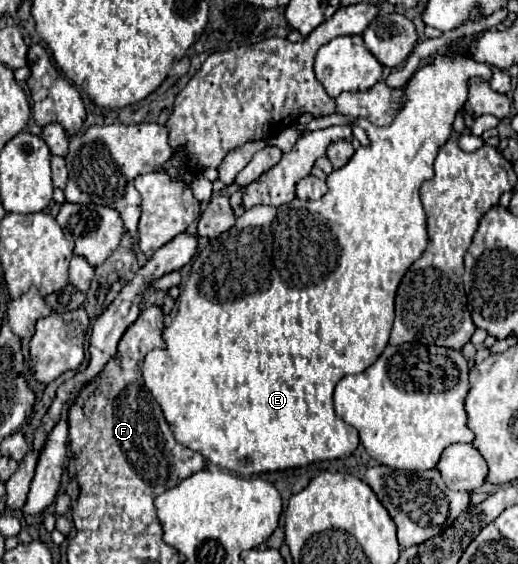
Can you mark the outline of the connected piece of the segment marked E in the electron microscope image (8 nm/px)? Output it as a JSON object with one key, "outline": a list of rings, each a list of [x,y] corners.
{"outline":[[[451,42],[449,48],[445,52],[437,52],[433,56],[431,64],[421,66],[411,80],[405,86],[405,94],[401,98],[401,106],[395,112],[395,118],[389,126],[381,128],[371,124],[369,120],[361,120],[361,118],[353,118],[352,116],[343,116],[339,114],[331,114],[329,116],[321,116],[314,118],[308,124],[293,123],[292,127],[301,132],[312,132],[324,129],[333,125],[350,125],[360,126],[363,128],[369,138],[369,146],[359,146],[359,150],[355,150],[353,158],[333,170],[327,176],[327,186],[329,192],[321,198],[321,200],[299,200],[295,198],[289,204],[283,206],[255,206],[251,210],[247,210],[241,218],[237,218],[237,224],[227,230],[225,234],[221,234],[219,238],[207,242],[207,246],[203,246],[197,256],[193,258],[193,268],[191,274],[187,278],[187,284],[179,296],[179,310],[175,320],[163,330],[163,340],[167,344],[167,348],[154,349],[150,351],[143,362],[143,378],[145,378],[145,386],[149,388],[149,392],[155,396],[155,400],[159,402],[165,420],[169,422],[175,440],[195,452],[199,452],[205,460],[227,468],[231,472],[241,474],[243,478],[249,478],[251,474],[261,474],[261,472],[275,472],[275,470],[289,470],[289,468],[299,468],[299,466],[307,466],[313,462],[321,462],[321,460],[333,460],[333,458],[347,458],[353,454],[353,450],[359,446],[359,434],[353,426],[349,426],[343,418],[339,418],[333,410],[333,388],[335,384],[349,374],[359,374],[363,370],[367,370],[385,350],[385,346],[389,344],[389,334],[393,328],[393,298],[397,292],[397,286],[401,282],[401,278],[405,276],[405,270],[409,270],[409,266],[421,258],[421,254],[425,252],[427,246],[427,230],[425,230],[425,212],[419,200],[419,186],[425,180],[433,178],[433,162],[435,156],[439,154],[441,146],[445,146],[445,142],[449,142],[449,138],[453,136],[453,120],[457,116],[457,112],[465,106],[467,96],[469,96],[469,80],[471,78],[483,78],[489,80],[491,78],[491,66],[477,62],[471,54],[467,44],[457,44]]]}

